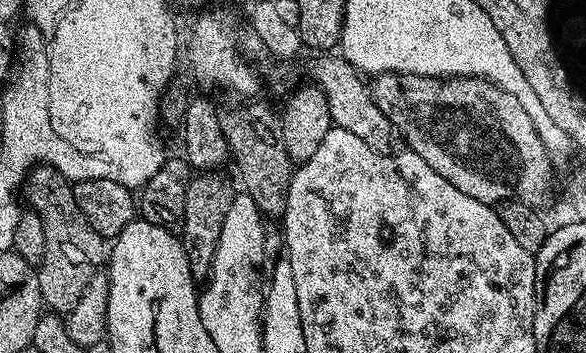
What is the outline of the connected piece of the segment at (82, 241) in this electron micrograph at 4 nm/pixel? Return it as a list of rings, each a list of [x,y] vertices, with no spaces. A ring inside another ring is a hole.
[[[41,165],[28,172],[22,188],[23,198],[40,214],[44,222],[44,260],[38,263],[36,276],[43,306],[52,313],[67,313],[78,305],[90,277],[106,263],[106,241],[86,221],[74,201],[70,181],[58,169]]]

